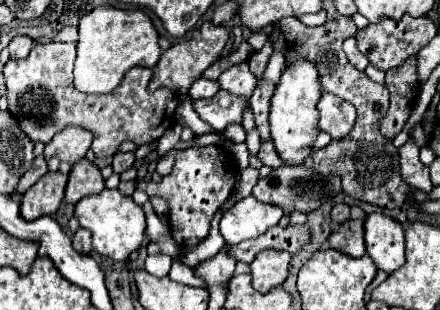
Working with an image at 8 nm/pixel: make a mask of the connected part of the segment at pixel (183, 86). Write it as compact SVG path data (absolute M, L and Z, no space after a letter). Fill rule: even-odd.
M205 22L201 26L201 38L199 40L187 40L187 42L179 42L171 48L167 48L159 62L153 66L153 80L149 82L149 92L155 92L157 88L165 86L169 90L173 90L177 96L185 96L191 88L191 84L203 74L205 68L209 68L223 52L223 46L229 38L229 30L225 26L215 26L211 22Z

